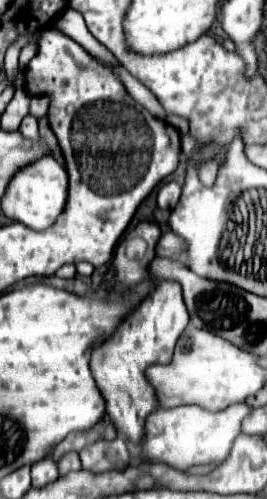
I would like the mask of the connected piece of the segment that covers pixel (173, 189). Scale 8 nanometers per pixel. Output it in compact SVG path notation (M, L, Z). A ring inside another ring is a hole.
M174 180L166 182L158 192L158 206L162 210L172 210L180 200L180 192L182 192L182 186L178 182L174 182Z

